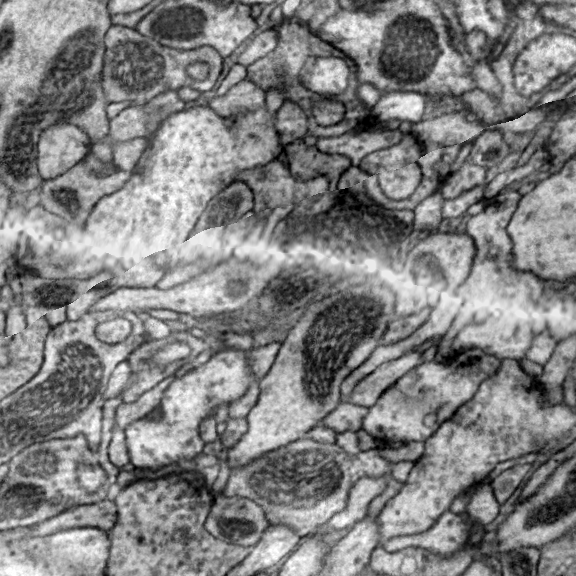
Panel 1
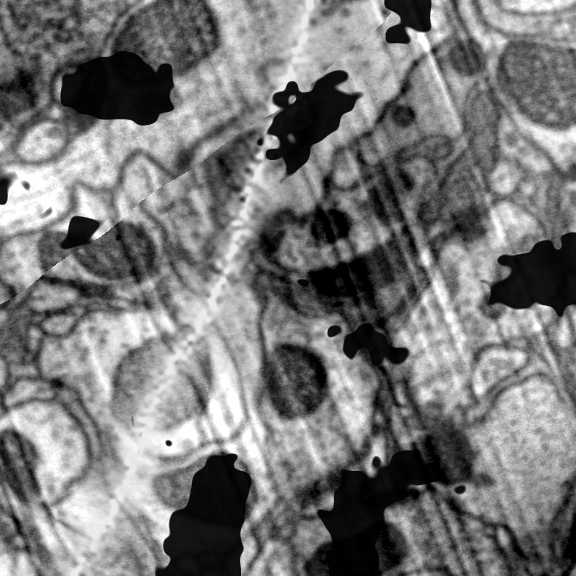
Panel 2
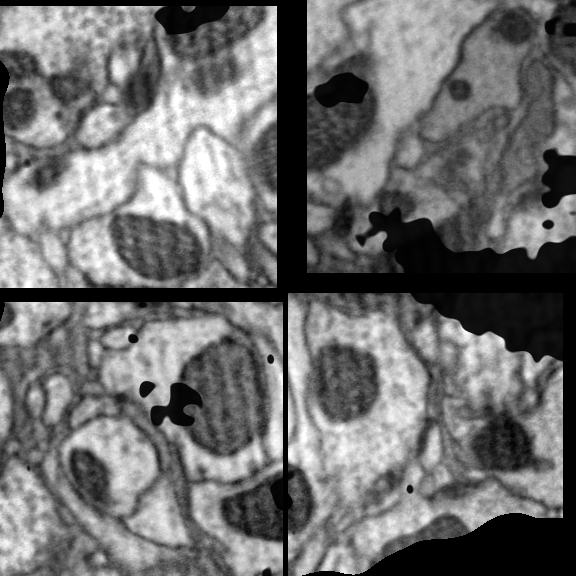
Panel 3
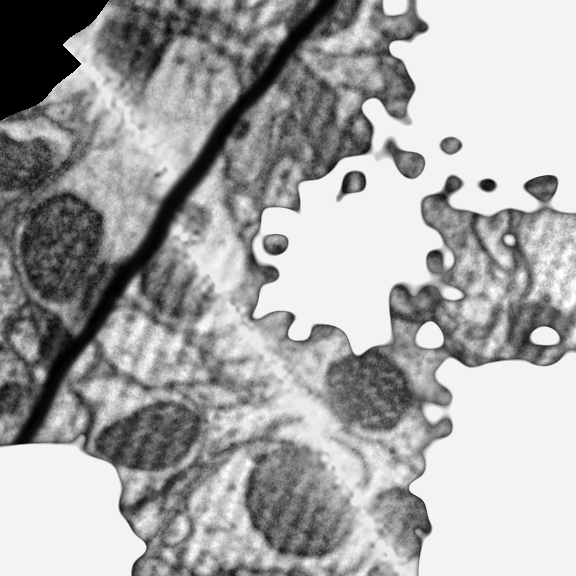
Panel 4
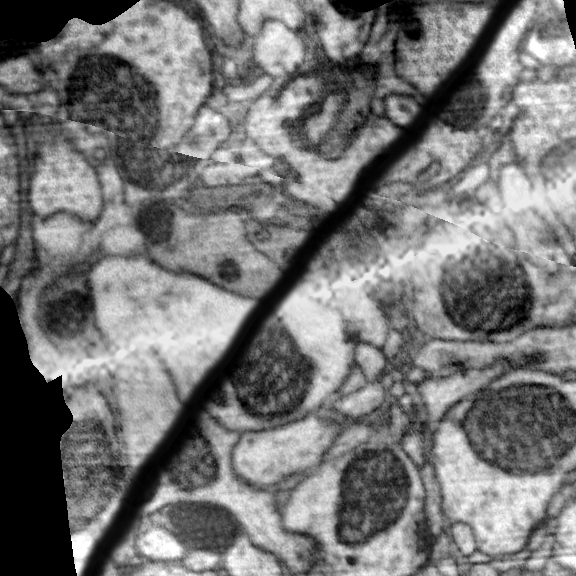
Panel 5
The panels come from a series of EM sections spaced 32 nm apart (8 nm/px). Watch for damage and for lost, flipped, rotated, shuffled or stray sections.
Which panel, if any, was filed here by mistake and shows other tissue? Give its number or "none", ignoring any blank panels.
1

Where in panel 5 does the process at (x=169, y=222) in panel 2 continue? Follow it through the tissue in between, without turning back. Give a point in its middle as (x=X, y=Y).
(x=263, y=456)

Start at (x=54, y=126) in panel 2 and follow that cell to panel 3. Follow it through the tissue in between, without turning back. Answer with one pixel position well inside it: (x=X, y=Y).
(x=104, y=122)

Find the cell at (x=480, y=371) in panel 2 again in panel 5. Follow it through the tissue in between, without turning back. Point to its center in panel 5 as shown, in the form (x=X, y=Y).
(x=406, y=110)

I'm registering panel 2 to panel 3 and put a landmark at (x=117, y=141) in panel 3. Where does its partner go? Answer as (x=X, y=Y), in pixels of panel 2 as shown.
(x=55, y=158)

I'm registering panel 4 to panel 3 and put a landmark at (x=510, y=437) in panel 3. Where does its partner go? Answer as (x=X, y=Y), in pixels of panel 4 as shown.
(x=531, y=318)

